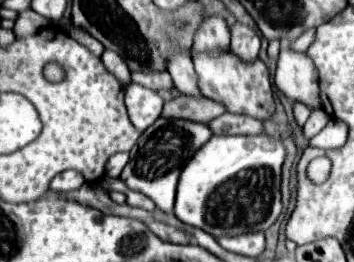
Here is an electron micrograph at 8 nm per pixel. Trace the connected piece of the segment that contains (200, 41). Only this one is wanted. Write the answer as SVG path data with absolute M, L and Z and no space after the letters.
M208 16L202 20L198 32L194 34L194 50L208 48L228 48L228 26L222 16Z

